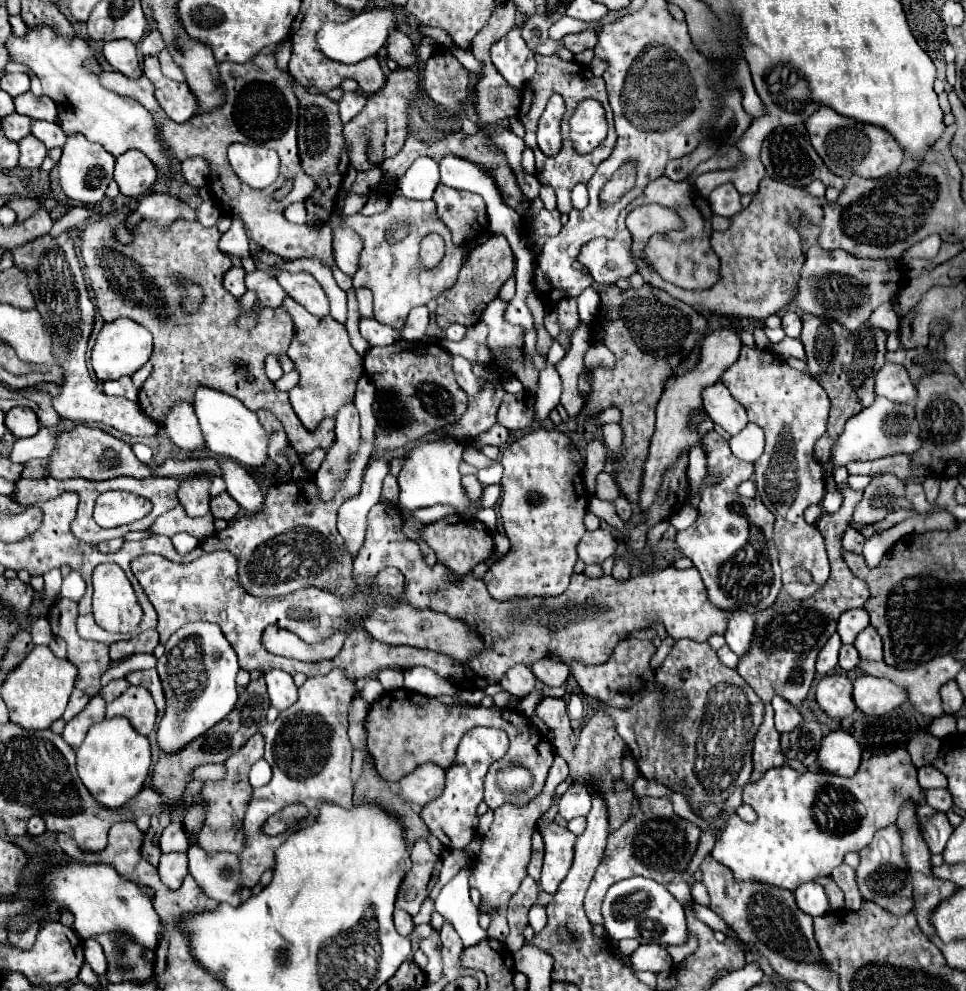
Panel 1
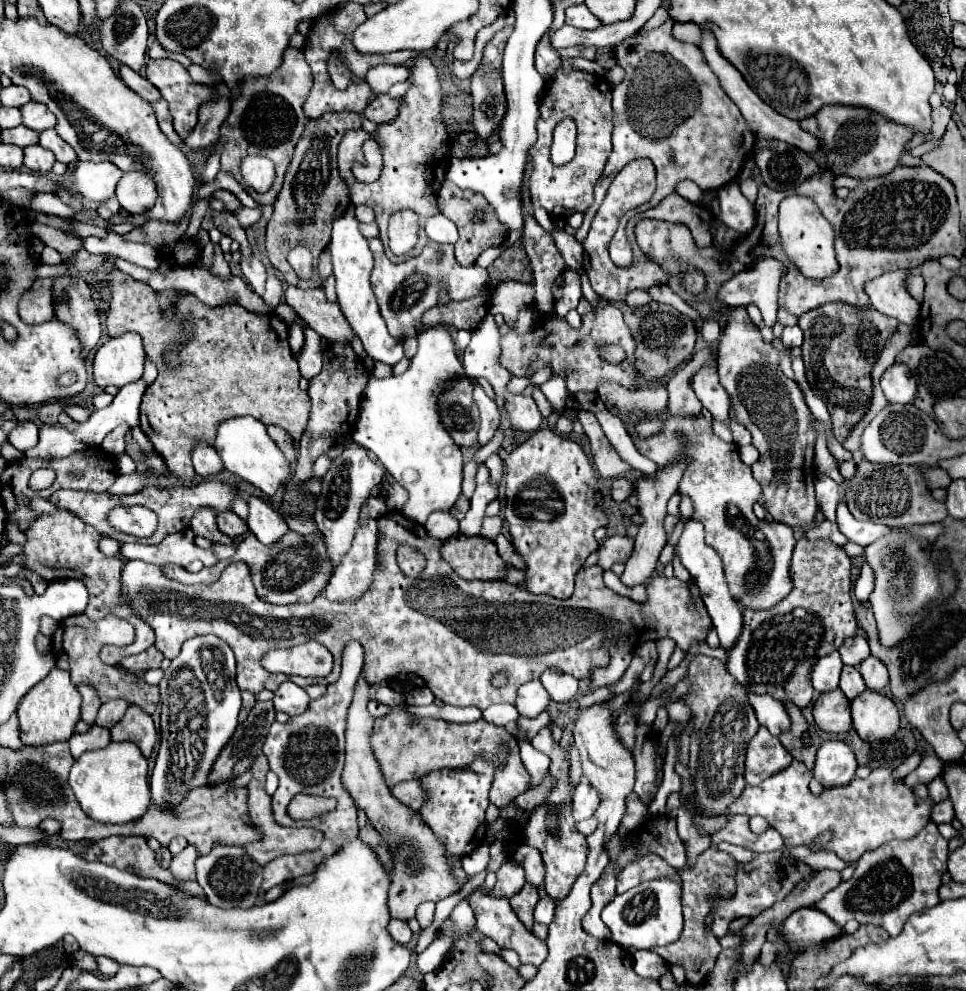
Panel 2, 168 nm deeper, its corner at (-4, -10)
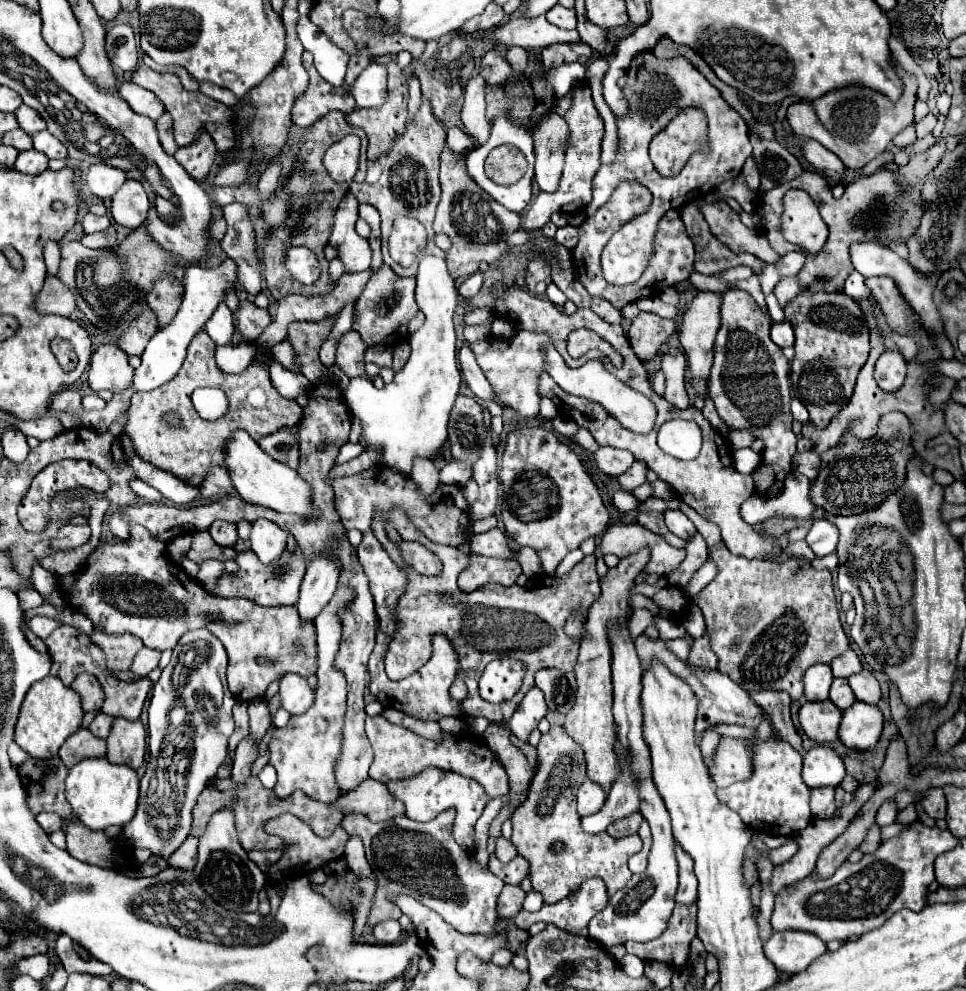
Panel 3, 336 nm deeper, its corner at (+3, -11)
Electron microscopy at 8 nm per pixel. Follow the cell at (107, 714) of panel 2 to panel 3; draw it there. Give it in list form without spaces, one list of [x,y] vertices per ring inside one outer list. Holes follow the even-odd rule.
[[[99,712],[99,714],[95,716],[95,720],[91,722],[89,730],[91,730],[95,736],[99,736],[99,738],[107,738],[107,734],[109,734],[109,730],[111,730],[111,724],[113,724],[113,718],[111,718],[109,714]]]

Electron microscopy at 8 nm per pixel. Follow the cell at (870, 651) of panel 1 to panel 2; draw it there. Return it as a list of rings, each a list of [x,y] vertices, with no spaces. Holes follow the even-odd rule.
[[[872,655],[858,667],[858,671],[860,671],[866,687],[872,689],[872,691],[882,691],[888,685],[888,669],[886,669],[886,665],[882,665],[882,661],[878,661]]]

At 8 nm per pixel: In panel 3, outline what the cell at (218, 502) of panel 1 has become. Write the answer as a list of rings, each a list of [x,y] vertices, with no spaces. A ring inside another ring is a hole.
[[[213,522],[209,534],[219,546],[235,546],[237,542],[237,526],[231,522]]]

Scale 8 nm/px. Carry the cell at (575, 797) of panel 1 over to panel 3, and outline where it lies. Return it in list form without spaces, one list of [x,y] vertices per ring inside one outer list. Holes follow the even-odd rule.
[[[585,780],[577,790],[577,812],[579,816],[591,816],[603,806],[603,790],[591,780]]]

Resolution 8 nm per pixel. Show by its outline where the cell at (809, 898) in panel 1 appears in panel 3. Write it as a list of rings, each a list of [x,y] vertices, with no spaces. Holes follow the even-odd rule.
[[[783,930],[773,932],[769,942],[765,942],[763,950],[779,972],[797,974],[803,972],[815,958],[825,954],[827,944],[817,934]]]

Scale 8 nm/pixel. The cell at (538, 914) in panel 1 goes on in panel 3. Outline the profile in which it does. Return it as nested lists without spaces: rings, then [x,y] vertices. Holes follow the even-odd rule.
[[[529,892],[527,894],[527,898],[525,898],[525,902],[523,902],[523,908],[527,910],[527,912],[537,912],[537,910],[541,910],[541,906],[543,906],[543,898],[541,898],[541,894],[539,892]]]

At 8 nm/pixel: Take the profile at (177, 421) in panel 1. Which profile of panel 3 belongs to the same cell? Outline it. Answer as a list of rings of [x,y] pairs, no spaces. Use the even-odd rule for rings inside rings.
[[[213,466],[207,472],[207,476],[205,476],[199,490],[201,490],[201,496],[205,496],[209,500],[223,498],[223,494],[235,494],[235,488],[233,488],[233,484],[229,480],[227,470],[221,468],[221,466]]]

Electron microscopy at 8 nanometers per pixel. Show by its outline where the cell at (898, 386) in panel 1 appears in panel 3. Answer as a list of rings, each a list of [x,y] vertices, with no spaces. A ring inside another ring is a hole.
[[[885,350],[875,364],[875,382],[885,392],[897,392],[907,374],[907,362],[899,352]]]

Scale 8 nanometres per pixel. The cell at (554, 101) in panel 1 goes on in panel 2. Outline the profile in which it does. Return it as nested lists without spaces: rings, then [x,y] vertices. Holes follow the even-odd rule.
[[[564,119],[554,129],[554,143],[552,143],[552,161],[556,165],[572,161],[574,155],[562,155],[572,153],[576,147],[576,125],[572,119]]]

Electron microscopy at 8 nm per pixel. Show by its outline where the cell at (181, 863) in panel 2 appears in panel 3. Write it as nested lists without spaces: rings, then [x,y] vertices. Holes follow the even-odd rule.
[[[189,836],[169,858],[169,866],[177,868],[177,870],[185,870],[191,872],[195,868],[195,860],[197,860],[197,838]]]

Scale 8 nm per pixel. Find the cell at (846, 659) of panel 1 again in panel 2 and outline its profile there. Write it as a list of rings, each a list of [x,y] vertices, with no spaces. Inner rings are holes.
[[[846,665],[846,667],[842,669],[840,689],[842,689],[842,693],[844,693],[850,701],[852,701],[854,697],[858,697],[858,695],[866,689],[866,685],[864,685],[864,681],[862,681],[862,675],[860,675],[860,671],[858,671],[856,667]]]

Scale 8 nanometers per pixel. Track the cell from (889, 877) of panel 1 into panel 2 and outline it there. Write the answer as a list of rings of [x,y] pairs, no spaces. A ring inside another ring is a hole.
[[[930,821],[916,837],[910,841],[890,841],[876,851],[864,853],[856,865],[854,875],[848,881],[828,891],[820,901],[814,903],[814,909],[826,913],[838,927],[844,927],[850,919],[860,925],[878,925],[884,927],[890,937],[898,935],[906,919],[922,909],[930,909],[940,903],[938,887],[940,879],[946,873],[948,859],[948,841],[938,833],[936,825]],[[926,835],[936,835],[936,843],[930,845]]]

